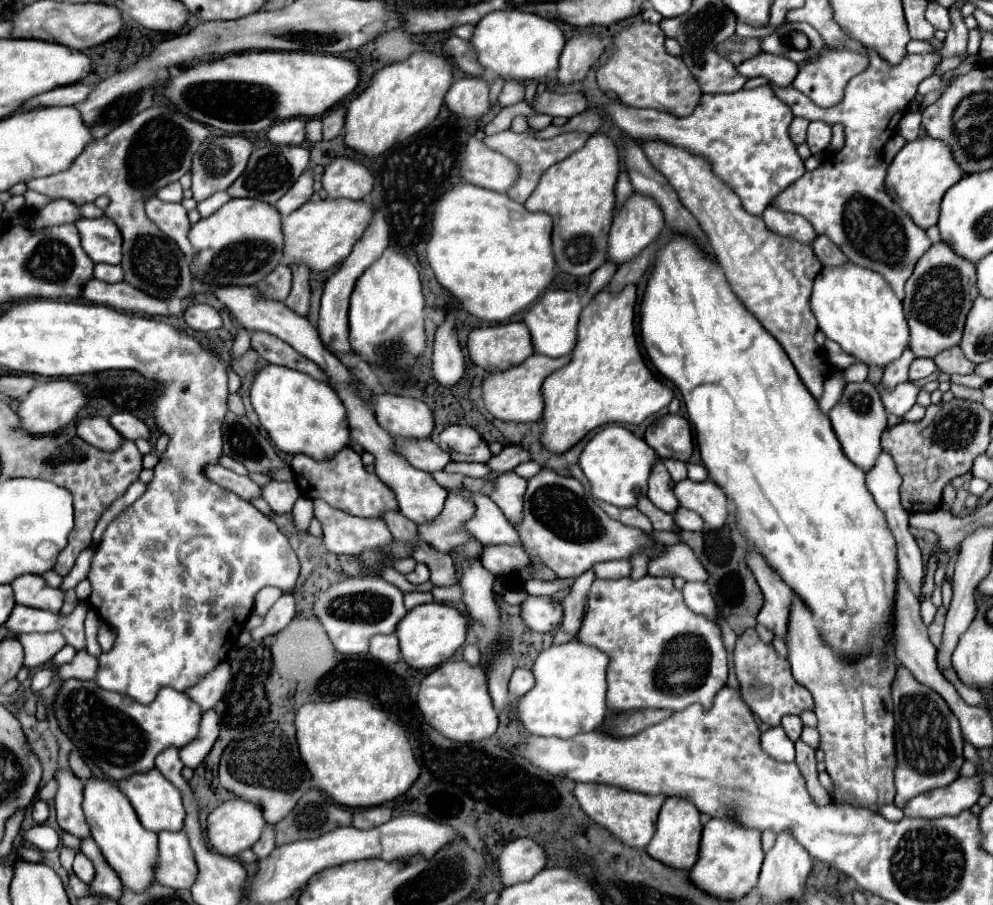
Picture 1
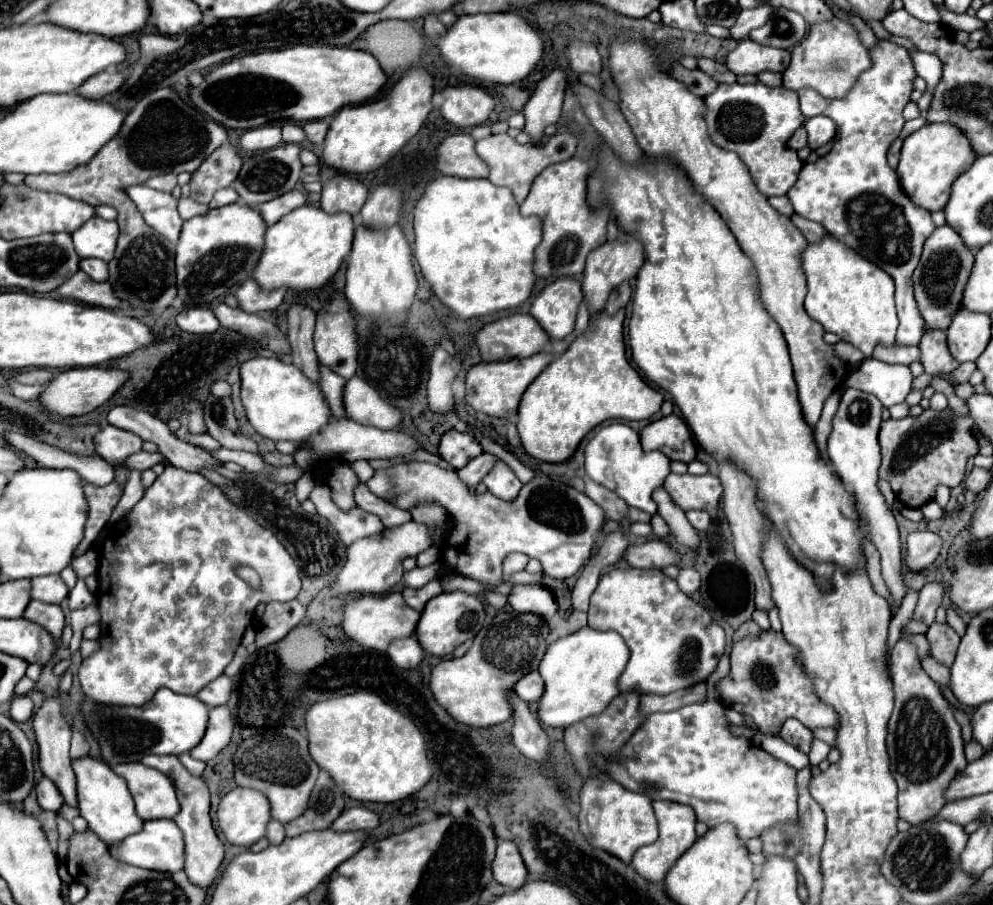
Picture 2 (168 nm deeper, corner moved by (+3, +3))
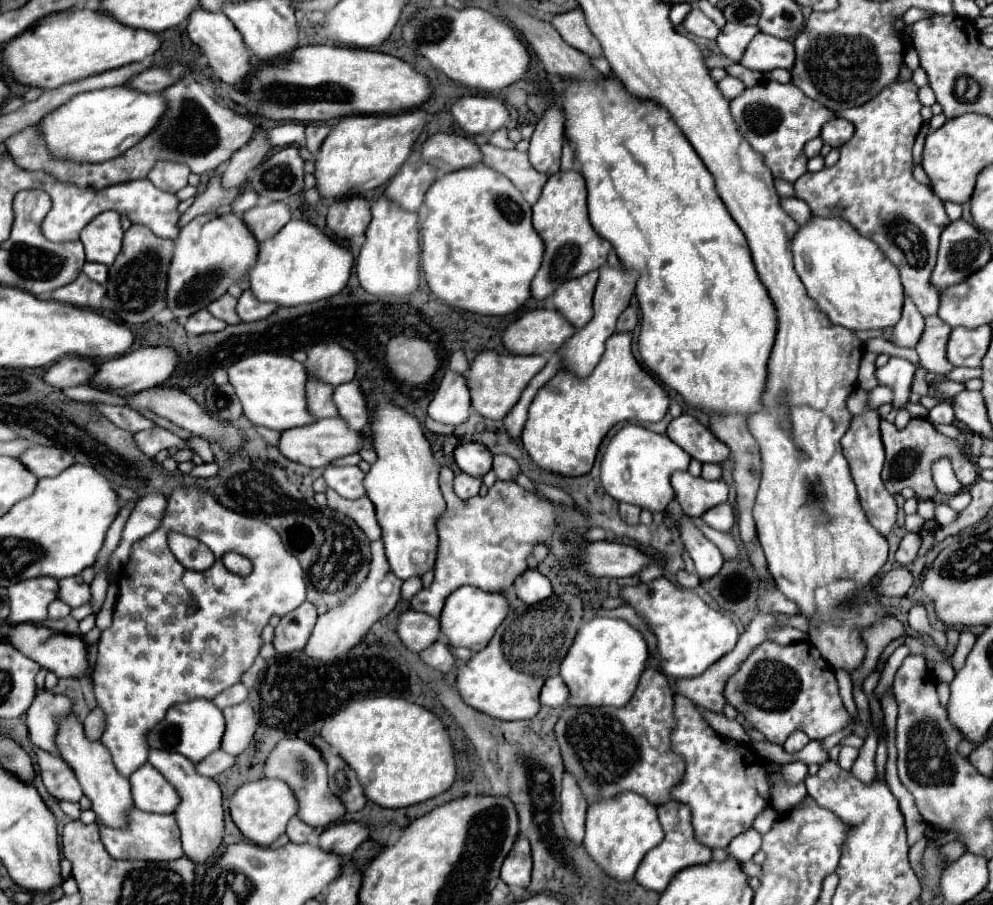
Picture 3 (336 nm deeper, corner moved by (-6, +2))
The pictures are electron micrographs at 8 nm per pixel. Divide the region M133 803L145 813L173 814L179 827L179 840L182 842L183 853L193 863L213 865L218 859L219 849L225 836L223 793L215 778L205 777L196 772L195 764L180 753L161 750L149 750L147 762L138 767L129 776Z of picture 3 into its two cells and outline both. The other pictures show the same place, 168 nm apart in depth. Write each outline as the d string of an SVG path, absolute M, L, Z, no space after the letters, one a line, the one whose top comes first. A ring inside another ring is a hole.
M149 750L147 762L158 769L179 793L179 804L173 815L179 827L179 840L182 842L183 853L193 863L213 865L218 859L226 832L222 808L223 793L218 782L215 778L205 777L196 772L195 764L180 753Z
M144 762L129 776L133 803L145 813L173 814L179 793L166 777L149 762Z

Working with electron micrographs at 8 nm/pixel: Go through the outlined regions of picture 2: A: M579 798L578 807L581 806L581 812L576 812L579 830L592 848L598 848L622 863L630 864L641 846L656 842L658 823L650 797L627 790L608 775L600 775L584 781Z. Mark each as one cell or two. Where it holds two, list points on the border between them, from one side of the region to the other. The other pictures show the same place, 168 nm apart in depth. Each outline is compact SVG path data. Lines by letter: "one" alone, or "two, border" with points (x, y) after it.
A: one

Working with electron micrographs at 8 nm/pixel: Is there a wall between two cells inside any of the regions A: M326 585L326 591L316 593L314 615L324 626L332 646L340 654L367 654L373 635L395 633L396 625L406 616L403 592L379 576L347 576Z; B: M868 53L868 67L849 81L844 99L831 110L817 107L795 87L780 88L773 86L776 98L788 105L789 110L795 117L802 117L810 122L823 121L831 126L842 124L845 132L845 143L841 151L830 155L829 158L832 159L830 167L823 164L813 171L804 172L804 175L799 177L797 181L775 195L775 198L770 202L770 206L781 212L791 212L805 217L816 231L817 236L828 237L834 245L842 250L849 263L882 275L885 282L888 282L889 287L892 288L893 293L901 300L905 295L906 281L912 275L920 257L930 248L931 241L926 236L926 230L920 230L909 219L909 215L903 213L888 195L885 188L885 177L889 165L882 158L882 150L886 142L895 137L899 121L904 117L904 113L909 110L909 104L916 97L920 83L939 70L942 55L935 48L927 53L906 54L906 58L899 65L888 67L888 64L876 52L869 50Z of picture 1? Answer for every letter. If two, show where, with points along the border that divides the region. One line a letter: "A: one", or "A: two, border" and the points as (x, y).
A: one
B: one

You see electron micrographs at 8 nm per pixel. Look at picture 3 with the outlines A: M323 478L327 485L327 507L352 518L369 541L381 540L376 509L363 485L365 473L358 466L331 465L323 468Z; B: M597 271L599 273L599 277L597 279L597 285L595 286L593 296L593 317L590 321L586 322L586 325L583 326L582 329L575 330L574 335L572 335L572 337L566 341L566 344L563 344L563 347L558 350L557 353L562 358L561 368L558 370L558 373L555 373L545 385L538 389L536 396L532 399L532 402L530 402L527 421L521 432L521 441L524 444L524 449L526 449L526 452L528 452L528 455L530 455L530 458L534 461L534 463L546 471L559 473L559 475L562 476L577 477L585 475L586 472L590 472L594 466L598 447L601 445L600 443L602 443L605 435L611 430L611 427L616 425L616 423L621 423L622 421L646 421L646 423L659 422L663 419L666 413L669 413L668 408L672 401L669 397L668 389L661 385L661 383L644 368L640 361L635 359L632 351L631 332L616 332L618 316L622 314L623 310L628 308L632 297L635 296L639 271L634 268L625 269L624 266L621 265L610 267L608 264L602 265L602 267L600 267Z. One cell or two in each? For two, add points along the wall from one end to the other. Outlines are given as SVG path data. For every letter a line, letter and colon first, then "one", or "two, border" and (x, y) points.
A: two, border (327, 488), (332, 488), (345, 498), (353, 499), (367, 496)
B: two, border (615, 332), (605, 341), (601, 357), (587, 375), (582, 377), (568, 368), (561, 368)

